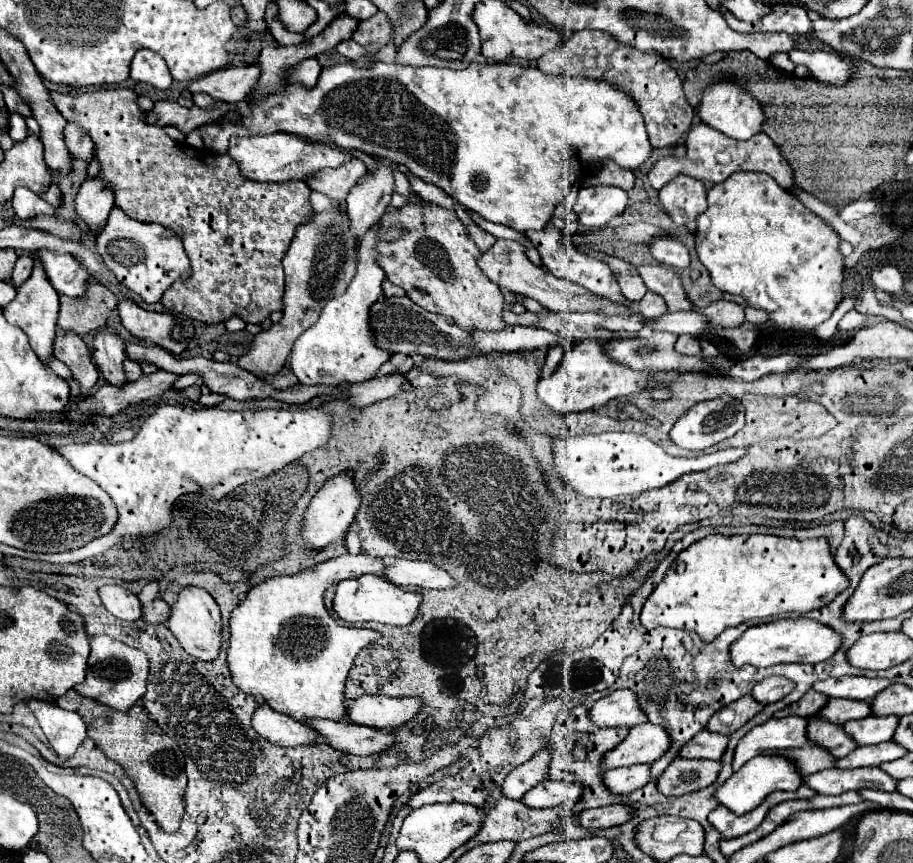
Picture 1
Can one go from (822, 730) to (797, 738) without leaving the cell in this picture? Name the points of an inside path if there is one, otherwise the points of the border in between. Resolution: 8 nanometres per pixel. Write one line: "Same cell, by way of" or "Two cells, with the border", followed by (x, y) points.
Two cells, with the border (807, 718), (807, 732), (809, 740), (812, 740), (813, 744), (821, 745), (821, 748), (828, 749), (829, 754), (832, 754), (839, 760)

